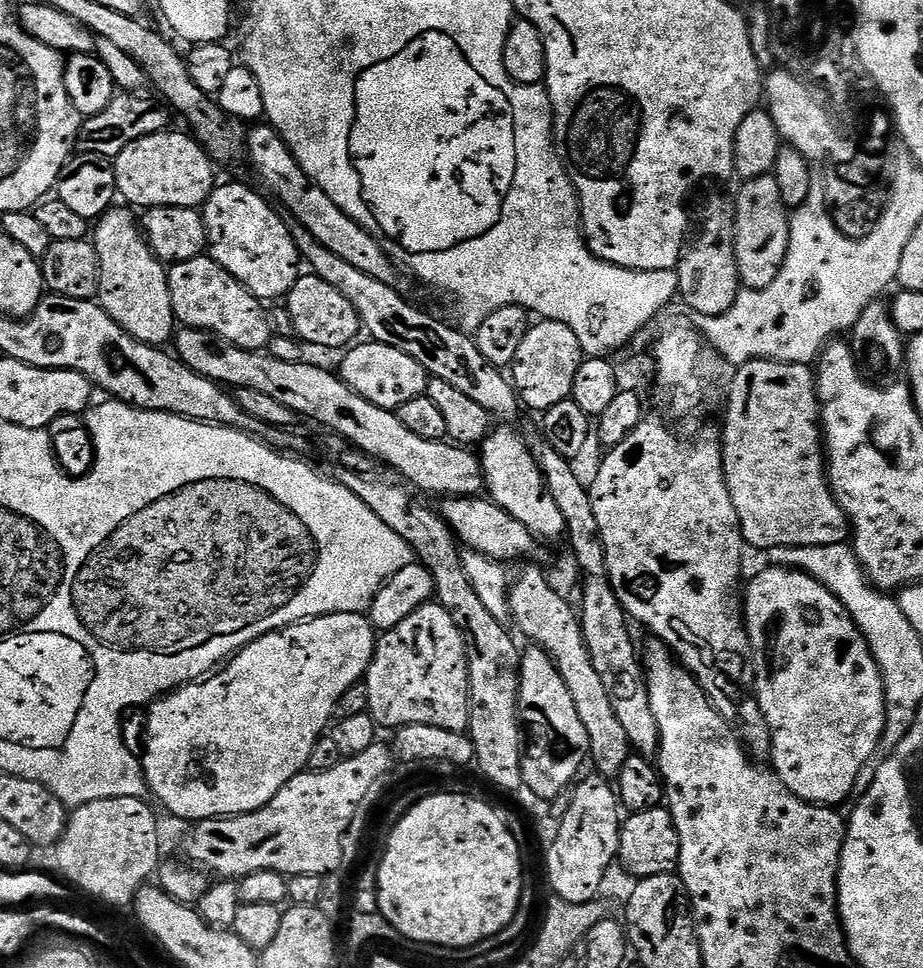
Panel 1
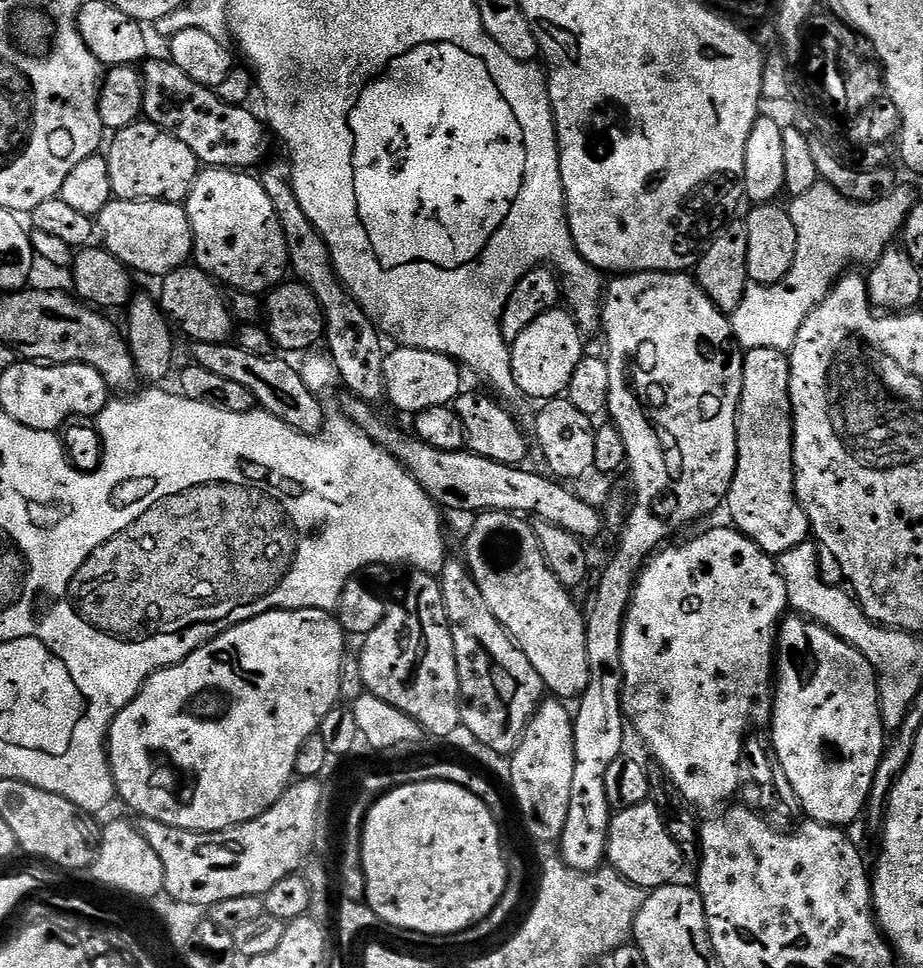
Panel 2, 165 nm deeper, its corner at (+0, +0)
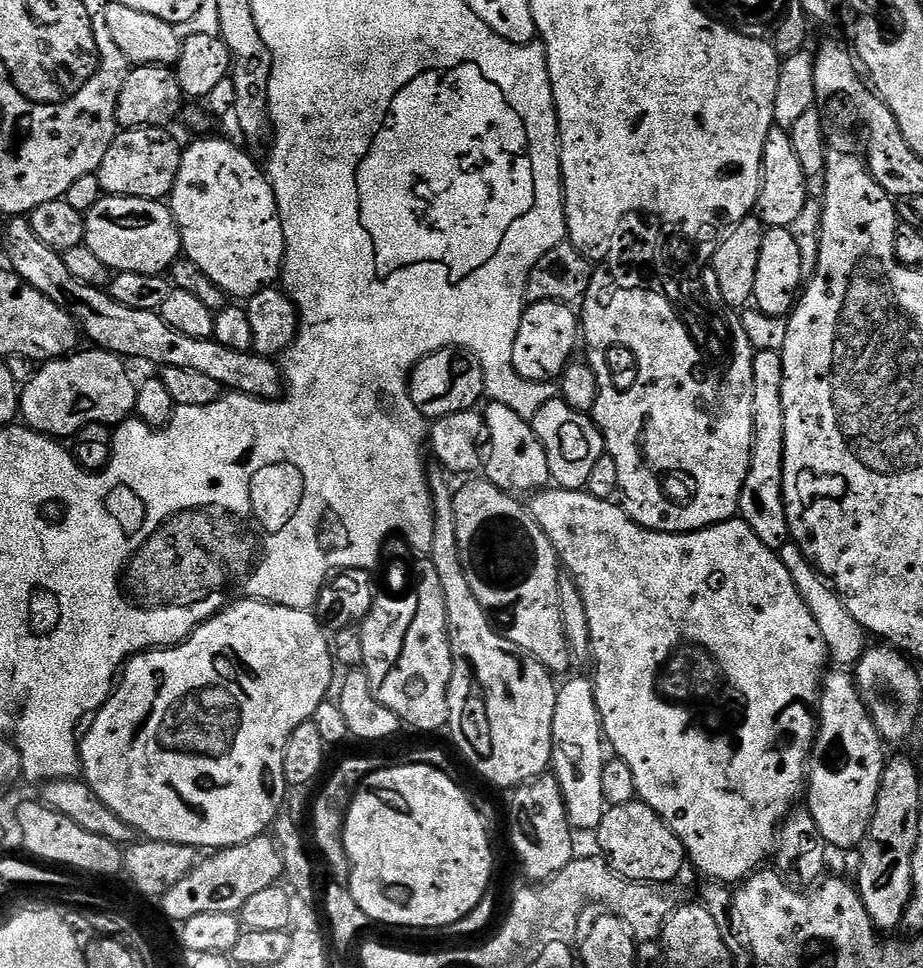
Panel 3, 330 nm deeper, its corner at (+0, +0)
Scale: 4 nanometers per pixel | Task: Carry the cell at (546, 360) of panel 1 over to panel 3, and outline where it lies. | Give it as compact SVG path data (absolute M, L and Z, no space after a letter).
M547 300L537 304L528 304L524 317L518 326L518 338L514 338L514 358L512 365L518 374L527 380L539 384L559 381L564 367L573 359L572 351L578 348L578 337L582 332L582 324L572 313L569 305L558 300Z

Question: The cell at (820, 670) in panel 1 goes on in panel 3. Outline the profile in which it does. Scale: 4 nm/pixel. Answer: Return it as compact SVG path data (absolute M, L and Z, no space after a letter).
M836 670L840 672L829 671L822 681L820 689L820 698L818 701L818 727L816 729L816 740L812 743L812 754L808 758L808 775L806 777L806 807L814 822L818 822L818 830L822 830L822 838L833 849L852 848L859 849L863 840L866 838L867 828L870 826L872 815L874 814L874 802L878 798L878 786L884 773L886 763L885 741L882 739L876 723L872 721L872 716L868 712L867 706L864 705L864 699L860 697L860 692L856 688L856 682L853 673L848 670Z

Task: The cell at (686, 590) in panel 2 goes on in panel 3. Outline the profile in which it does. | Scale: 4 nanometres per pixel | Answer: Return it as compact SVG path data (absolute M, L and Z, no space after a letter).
M549 486L531 497L530 511L550 538L563 571L580 587L582 602L586 602L586 618L590 618L592 639L591 659L596 660L594 683L597 708L607 743L615 755L634 774L636 795L663 818L666 826L682 842L687 859L709 881L736 886L761 867L764 859L773 855L781 824L788 819L796 800L805 795L808 758L818 727L817 708L822 681L826 675L824 663L829 663L828 647L814 622L814 614L804 605L790 570L780 561L773 549L767 548L750 530L742 518L724 520L699 532L652 532L628 517L619 503L594 498L586 490L575 492L569 488Z

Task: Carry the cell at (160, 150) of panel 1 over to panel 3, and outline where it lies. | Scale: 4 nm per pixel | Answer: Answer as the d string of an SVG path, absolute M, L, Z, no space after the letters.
M130 128L117 131L98 173L100 191L109 196L129 196L163 201L171 197L178 178L182 144L164 128Z

